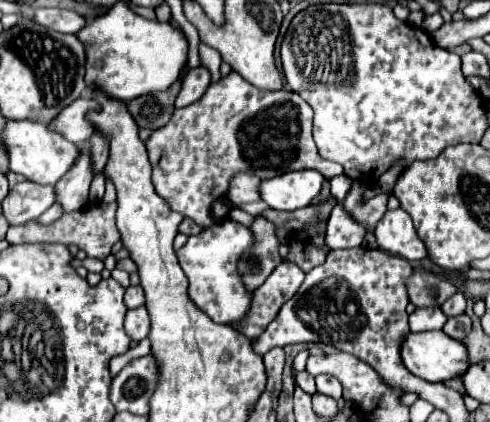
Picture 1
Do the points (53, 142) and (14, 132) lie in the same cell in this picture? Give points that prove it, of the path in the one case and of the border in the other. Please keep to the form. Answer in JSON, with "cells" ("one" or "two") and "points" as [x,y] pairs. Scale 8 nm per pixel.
{"cells":"one","points":[[34,137]]}

